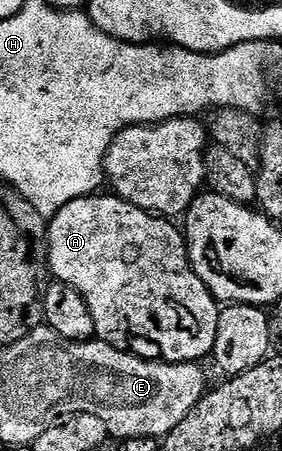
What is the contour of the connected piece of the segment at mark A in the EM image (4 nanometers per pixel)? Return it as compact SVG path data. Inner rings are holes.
M93 195L91 197L82 197L74 199L72 202L68 203L57 214L54 214L52 218L48 221L48 272L51 274L55 280L66 283L70 287L74 287L74 291L78 291L78 295L82 295L82 299L86 299L86 307L90 307L90 315L94 315L94 327L96 328L96 337L99 340L105 341L107 345L112 345L114 348L121 351L131 351L136 354L137 357L145 357L147 361L170 361L172 363L182 363L183 361L191 361L193 363L203 362L203 357L206 358L213 352L215 347L215 339L218 334L218 323L219 315L221 313L221 306L218 304L215 297L213 297L212 292L206 287L206 283L202 283L200 276L194 271L192 266L192 261L188 258L188 243L185 234L173 223L169 218L159 216L155 213L147 213L142 207L134 207L129 201L123 201L122 198L115 195L107 195L108 197L100 197L101 195Z

